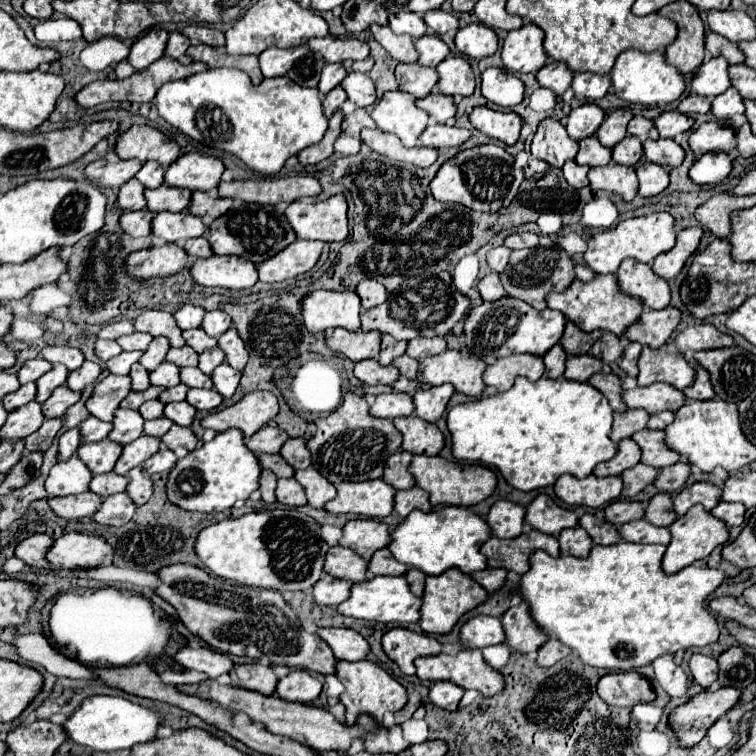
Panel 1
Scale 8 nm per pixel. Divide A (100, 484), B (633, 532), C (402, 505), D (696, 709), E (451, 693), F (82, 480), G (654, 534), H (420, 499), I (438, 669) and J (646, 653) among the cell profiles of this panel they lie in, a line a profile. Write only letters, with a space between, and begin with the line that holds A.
A
B G
C H
D
E
F
I
J

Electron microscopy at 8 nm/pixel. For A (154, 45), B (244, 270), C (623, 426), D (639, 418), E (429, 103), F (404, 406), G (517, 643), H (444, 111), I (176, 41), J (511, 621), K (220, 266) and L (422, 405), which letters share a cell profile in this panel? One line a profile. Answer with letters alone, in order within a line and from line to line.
A
B K
C D
E H
F
G J
I
L

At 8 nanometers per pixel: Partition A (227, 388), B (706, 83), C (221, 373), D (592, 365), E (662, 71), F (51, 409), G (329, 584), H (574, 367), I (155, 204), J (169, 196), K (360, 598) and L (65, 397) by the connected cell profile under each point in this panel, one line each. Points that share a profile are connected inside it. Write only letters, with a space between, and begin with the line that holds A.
A C
B
D H
E
F L
G
I J
K

